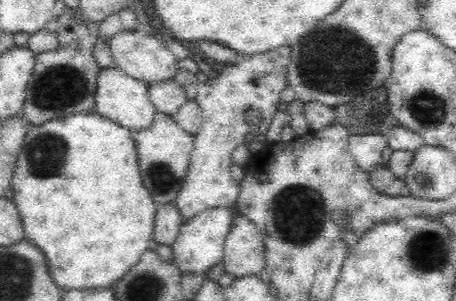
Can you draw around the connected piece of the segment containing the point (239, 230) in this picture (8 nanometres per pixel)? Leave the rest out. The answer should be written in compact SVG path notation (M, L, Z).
M239 216L224 248L225 274L236 279L260 276L266 270L265 246L255 224Z

